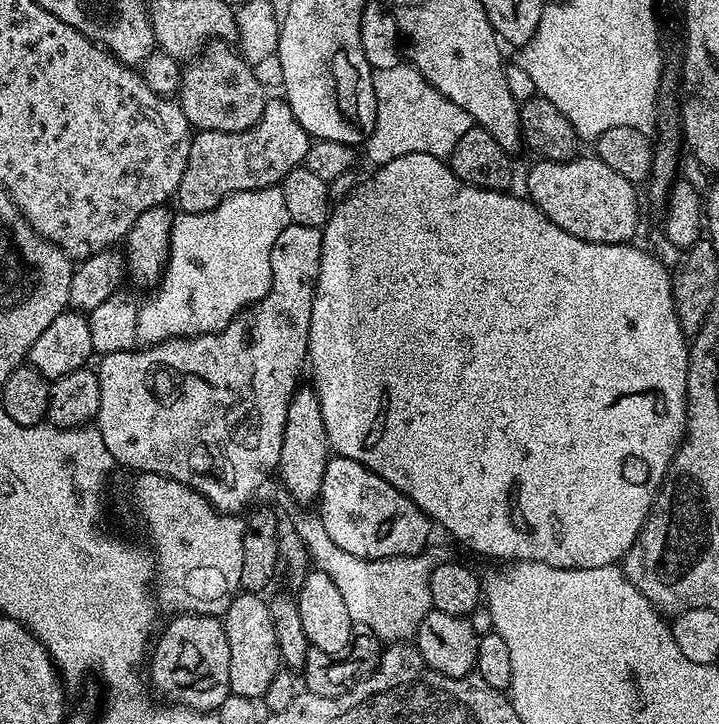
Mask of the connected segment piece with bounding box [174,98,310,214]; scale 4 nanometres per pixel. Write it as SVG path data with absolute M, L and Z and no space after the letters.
M283 98L269 99L265 103L264 113L259 122L244 132L197 131L192 137L190 158L186 158L186 170L182 170L182 182L178 182L178 190L174 197L175 203L180 203L178 206L180 212L202 214L214 210L214 206L218 206L227 196L232 196L235 192L279 185L284 176L290 174L290 170L303 165L309 143L308 132L294 118L288 101Z

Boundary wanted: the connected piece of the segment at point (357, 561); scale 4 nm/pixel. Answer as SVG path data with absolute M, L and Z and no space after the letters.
M295 502L289 505L286 514L294 522L306 546L309 561L314 565L315 571L326 574L326 578L338 586L338 591L346 602L346 610L350 610L352 621L368 626L384 642L404 642L415 637L422 618L433 611L430 574L437 564L449 563L447 550L429 547L414 556L391 556L381 560L358 558L354 554L346 554L346 550L338 550L338 546L330 542L326 526L322 526L315 511L305 510Z

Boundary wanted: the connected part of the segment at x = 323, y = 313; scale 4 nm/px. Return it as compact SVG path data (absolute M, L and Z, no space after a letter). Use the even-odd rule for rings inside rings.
M411 152L402 158L384 160L381 168L373 174L372 180L365 184L357 183L353 191L343 197L340 205L333 207L328 213L328 221L322 229L322 258L318 266L316 293L310 310L310 330L308 331L307 367L312 367L311 387L318 398L318 406L322 410L322 422L326 426L326 438L329 449L337 456L345 456L362 466L366 466L374 474L378 474L390 486L394 486L403 496L410 498L417 508L428 517L429 521L441 524L460 544L465 544L472 552L480 556L497 556L500 562L517 560L533 560L555 568L597 568L607 564L623 561L630 546L638 538L642 526L648 520L648 512L656 500L656 492L664 475L672 464L681 440L688 427L688 349L689 341L678 322L678 314L672 301L672 277L669 269L656 256L635 248L635 243L627 244L595 244L582 238L574 238L574 234L566 234L554 222L542 214L542 210L523 195L511 196L508 190L479 188L473 184L462 182L462 178L454 175L451 167L441 157L431 156L428 152Z

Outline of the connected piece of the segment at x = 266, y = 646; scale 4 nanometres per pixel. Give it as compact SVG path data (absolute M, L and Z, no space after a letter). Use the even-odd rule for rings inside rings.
M241 591L233 596L222 619L226 630L226 642L230 642L228 687L231 695L245 696L259 701L266 694L266 686L270 686L274 674L281 671L282 668L274 622L270 622L268 600L263 595Z

